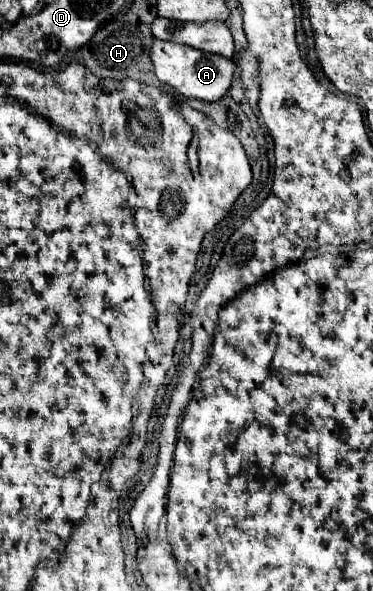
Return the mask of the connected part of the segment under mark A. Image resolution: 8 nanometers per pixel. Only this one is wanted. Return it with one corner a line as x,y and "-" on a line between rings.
155,41
153,51
151,51
151,59
153,59
153,69
155,69
157,79
161,83
171,85
173,89
177,89
185,97
213,103
213,101
219,101
231,89
235,63
227,57
197,51
193,47
171,43
171,41

